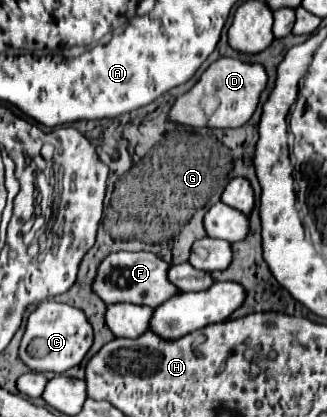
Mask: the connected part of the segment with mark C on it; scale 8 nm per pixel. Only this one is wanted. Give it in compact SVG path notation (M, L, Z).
M42 301L28 317L26 333L20 343L20 357L34 371L64 373L66 369L78 365L84 359L92 343L94 329L80 309L58 301Z

